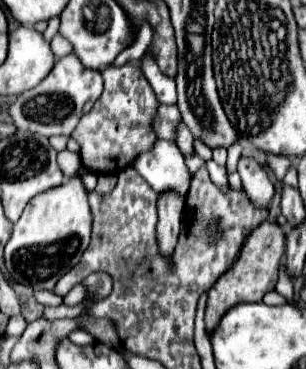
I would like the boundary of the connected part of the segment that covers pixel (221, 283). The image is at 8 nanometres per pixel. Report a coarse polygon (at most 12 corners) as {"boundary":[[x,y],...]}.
{"boundary":[[265,221],[209,291],[207,335],[275,289],[285,235]]}

